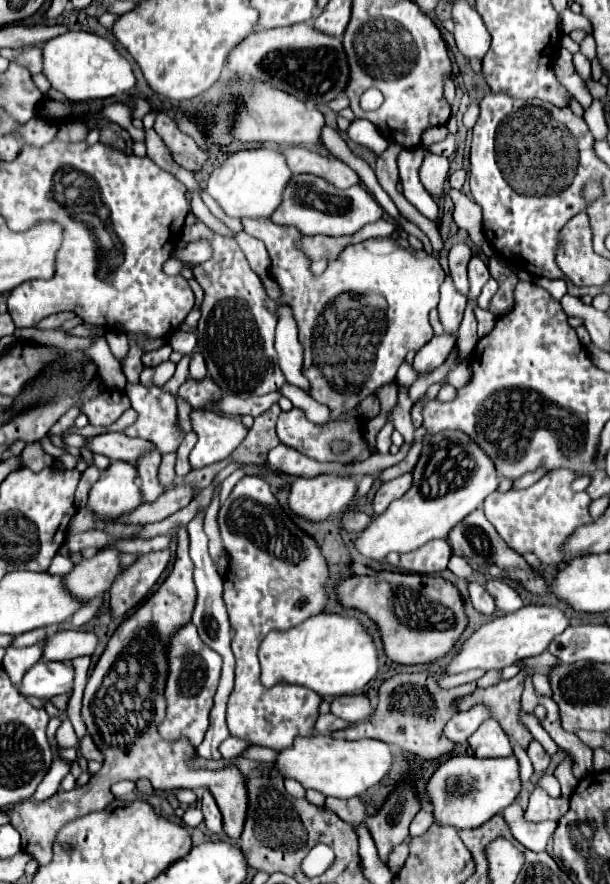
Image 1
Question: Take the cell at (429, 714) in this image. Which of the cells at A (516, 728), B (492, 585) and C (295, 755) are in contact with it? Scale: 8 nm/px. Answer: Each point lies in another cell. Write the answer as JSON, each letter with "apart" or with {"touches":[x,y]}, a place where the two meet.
{"A":{"touches":[461,696]},"B":"apart","C":{"touches":[364,738]}}

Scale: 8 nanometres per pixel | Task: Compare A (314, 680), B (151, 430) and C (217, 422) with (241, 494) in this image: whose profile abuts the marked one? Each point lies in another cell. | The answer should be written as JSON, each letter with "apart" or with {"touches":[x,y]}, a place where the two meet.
{"A":{"touches":[284,683]},"B":"apart","C":"apart"}

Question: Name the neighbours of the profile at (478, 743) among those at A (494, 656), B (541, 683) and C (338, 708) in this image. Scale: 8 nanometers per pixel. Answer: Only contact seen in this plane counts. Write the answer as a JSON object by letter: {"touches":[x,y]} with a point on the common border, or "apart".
{"A":"apart","B":"apart","C":"apart"}

